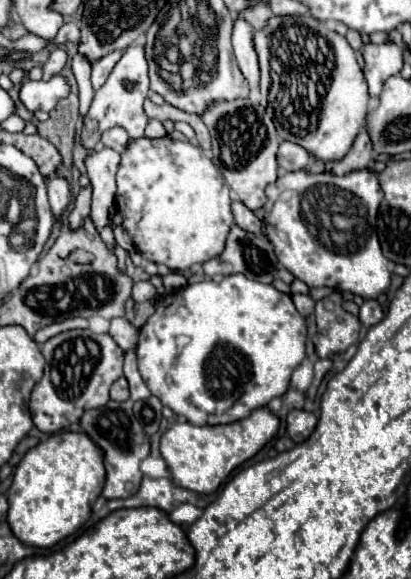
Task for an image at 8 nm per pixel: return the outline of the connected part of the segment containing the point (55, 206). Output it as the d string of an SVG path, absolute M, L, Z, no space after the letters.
M51 177L51 181L47 181L47 189L49 189L51 211L53 211L55 219L61 219L67 205L69 205L69 199L71 199L69 185L67 185L67 181L63 177Z

